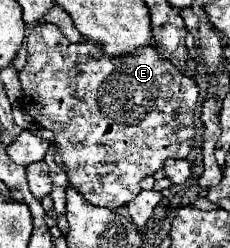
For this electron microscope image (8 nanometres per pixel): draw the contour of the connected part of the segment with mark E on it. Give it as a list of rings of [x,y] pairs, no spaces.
[[[37,24],[33,28],[33,32],[29,34],[27,38],[27,64],[23,66],[23,70],[19,72],[19,80],[21,80],[21,88],[23,88],[23,98],[21,98],[21,108],[25,112],[31,114],[31,118],[41,124],[43,128],[51,130],[57,138],[57,150],[63,158],[63,168],[65,168],[65,174],[71,182],[71,186],[93,206],[103,206],[103,208],[109,208],[109,210],[117,210],[119,206],[125,206],[127,202],[131,202],[137,194],[139,194],[139,182],[145,178],[145,176],[153,176],[157,170],[163,168],[163,162],[167,158],[187,158],[187,154],[191,152],[193,144],[195,144],[195,120],[193,120],[193,112],[195,112],[195,104],[197,104],[197,98],[199,98],[199,88],[195,84],[193,78],[185,76],[179,68],[175,68],[171,62],[163,60],[159,54],[157,54],[157,48],[153,46],[147,46],[147,48],[139,48],[137,52],[133,54],[125,54],[125,56],[105,56],[103,48],[91,40],[81,40],[79,44],[73,44],[69,42],[61,32],[59,28],[55,28],[55,24]]]

